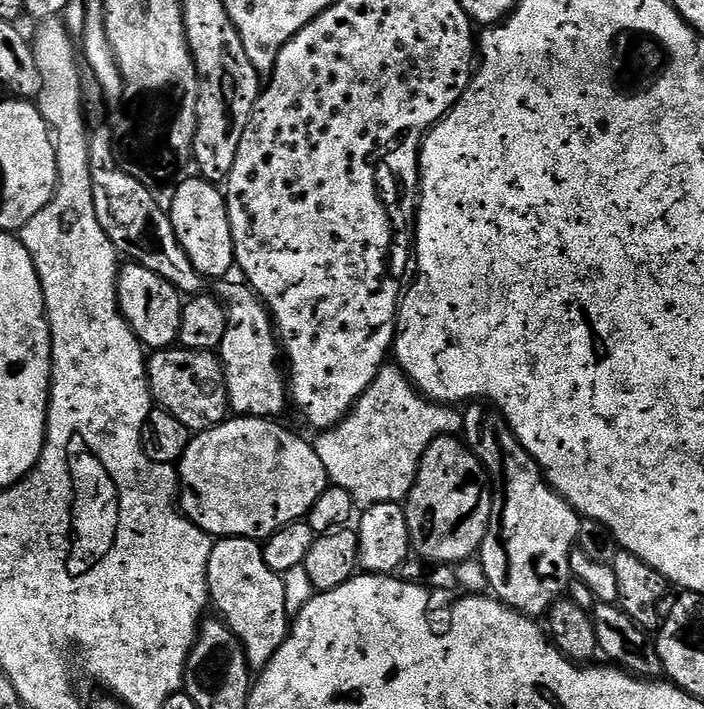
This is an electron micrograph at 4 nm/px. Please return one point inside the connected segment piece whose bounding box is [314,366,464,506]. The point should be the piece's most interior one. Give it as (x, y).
(374, 453)

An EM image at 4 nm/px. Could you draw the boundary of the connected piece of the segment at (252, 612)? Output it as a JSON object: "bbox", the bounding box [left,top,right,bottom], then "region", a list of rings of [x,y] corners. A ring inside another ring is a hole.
{"bbox":[208,536,290,670],"region":[[[225,536],[212,545],[208,559],[208,595],[211,607],[217,608],[219,619],[228,625],[235,636],[240,639],[248,659],[249,669],[262,670],[274,658],[290,631],[290,615],[286,608],[286,595],[283,590],[284,577],[279,572],[266,566],[263,547],[257,541],[247,540],[241,536]]]}

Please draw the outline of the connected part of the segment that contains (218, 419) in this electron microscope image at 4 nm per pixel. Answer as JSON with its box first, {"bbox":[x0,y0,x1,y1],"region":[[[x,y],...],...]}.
{"bbox":[147,346,230,434],"region":[[[173,346],[156,350],[147,357],[148,391],[161,408],[165,408],[182,426],[195,434],[205,432],[224,423],[230,416],[228,387],[224,377],[224,365],[212,350],[189,350]]]}

